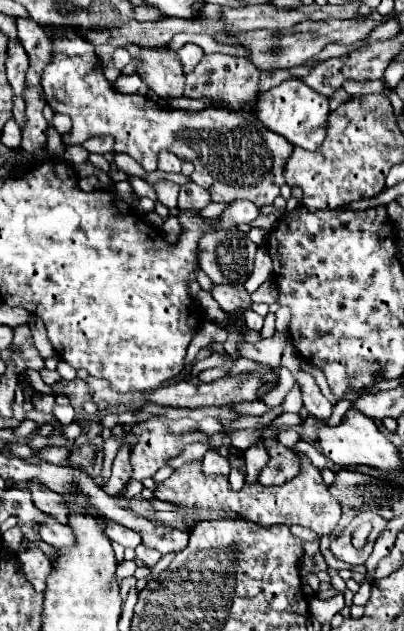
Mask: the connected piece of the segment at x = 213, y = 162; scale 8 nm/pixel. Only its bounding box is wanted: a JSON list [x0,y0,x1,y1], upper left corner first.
[40,26,294,208]

